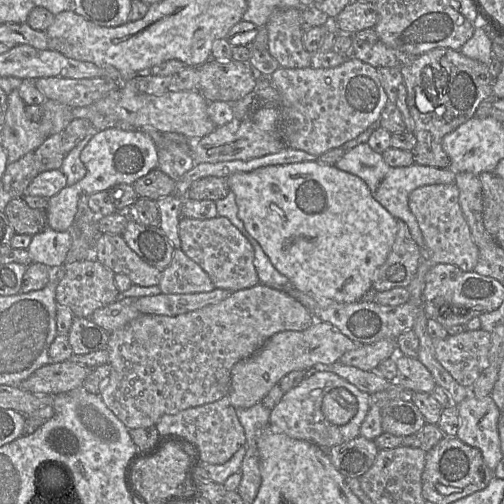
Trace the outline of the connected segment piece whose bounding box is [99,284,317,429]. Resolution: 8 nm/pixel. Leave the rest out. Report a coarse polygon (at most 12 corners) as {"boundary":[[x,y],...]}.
{"boundary":[[264,284],[110,332],[99,395],[128,429],[228,396],[317,320]]}

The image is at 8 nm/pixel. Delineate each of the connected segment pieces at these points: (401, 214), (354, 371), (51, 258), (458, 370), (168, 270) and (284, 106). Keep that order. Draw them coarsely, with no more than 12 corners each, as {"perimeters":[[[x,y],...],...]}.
{"perimeters":[[[367,143],[335,167],[361,178],[375,200],[407,224],[428,260],[409,195],[426,185],[455,184],[456,174],[416,163],[391,167]],[[340,361],[317,364],[368,394],[386,390],[396,381],[375,371],[360,370]],[[47,226],[32,236],[32,262],[51,268],[65,265],[69,231]],[[491,333],[433,339],[438,362],[470,388],[489,366]],[[180,248],[162,271],[163,294],[215,289],[208,274]],[[279,67],[286,148],[321,154],[379,122],[377,68]]]}

